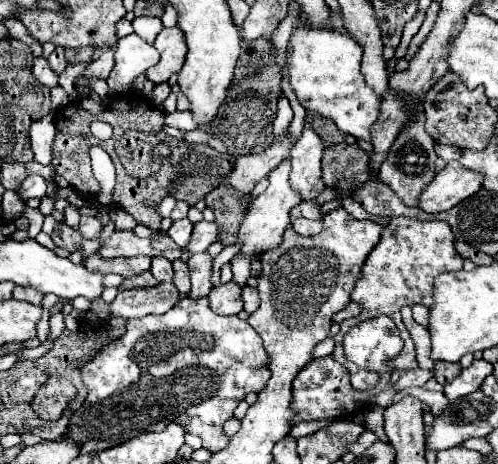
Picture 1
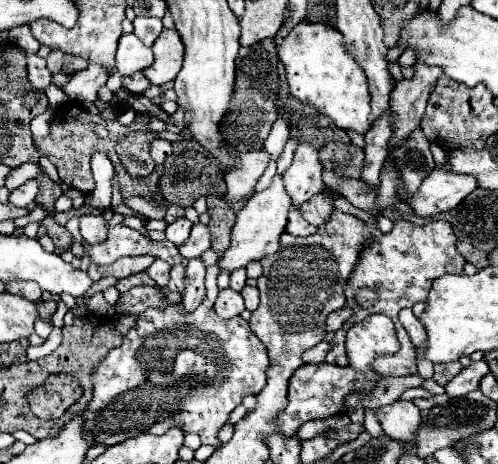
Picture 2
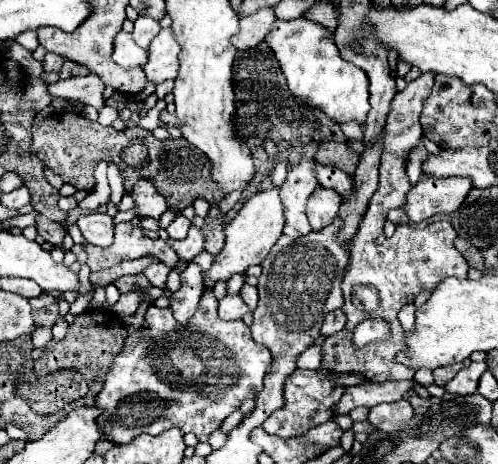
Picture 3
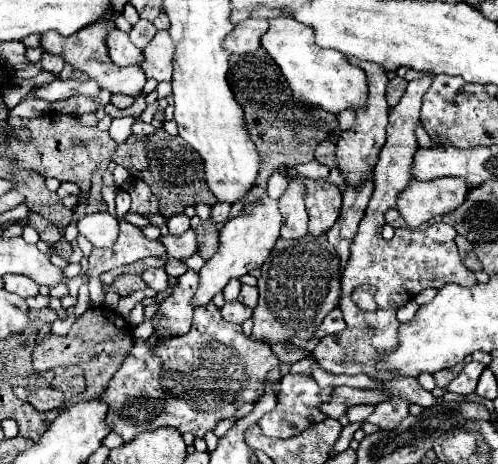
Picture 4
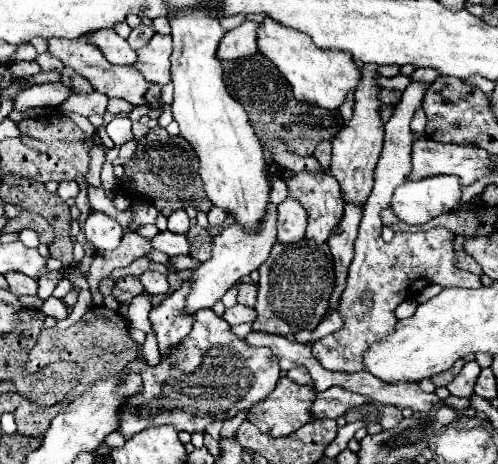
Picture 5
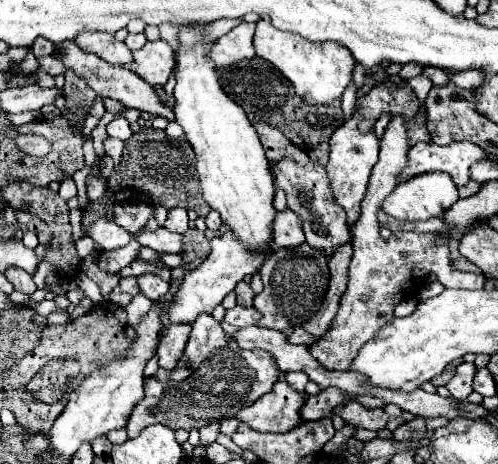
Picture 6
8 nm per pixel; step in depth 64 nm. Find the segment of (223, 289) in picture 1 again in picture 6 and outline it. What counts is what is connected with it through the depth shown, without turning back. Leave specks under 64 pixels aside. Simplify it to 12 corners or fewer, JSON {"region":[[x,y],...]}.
{"region":[[244,306],[226,310],[224,322],[234,328],[254,326],[260,312]]}

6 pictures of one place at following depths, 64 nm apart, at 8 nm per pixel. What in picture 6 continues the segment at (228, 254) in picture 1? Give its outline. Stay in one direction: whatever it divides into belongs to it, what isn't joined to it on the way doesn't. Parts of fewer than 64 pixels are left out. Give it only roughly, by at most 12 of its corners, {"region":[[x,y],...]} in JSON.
{"region":[[210,314],[174,370],[146,380],[128,420],[202,428],[234,418],[280,378]]}

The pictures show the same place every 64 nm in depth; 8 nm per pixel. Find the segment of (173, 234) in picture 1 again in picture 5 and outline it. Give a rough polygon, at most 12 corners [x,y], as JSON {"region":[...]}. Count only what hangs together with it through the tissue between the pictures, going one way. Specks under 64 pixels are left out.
{"region":[[184,210],[168,216],[168,230],[174,234],[188,232],[188,214]]}

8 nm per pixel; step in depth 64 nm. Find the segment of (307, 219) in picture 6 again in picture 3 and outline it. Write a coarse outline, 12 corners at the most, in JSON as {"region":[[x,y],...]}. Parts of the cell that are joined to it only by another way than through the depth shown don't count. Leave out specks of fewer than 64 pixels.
{"region":[[318,186],[308,198],[312,230],[332,224],[342,196]]}

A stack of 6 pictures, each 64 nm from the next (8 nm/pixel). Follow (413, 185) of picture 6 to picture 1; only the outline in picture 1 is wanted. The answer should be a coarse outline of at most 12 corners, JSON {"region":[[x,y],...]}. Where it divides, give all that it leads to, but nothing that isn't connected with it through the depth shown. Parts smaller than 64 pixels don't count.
{"region":[[458,160],[436,172],[418,208],[438,214],[482,188]]}

